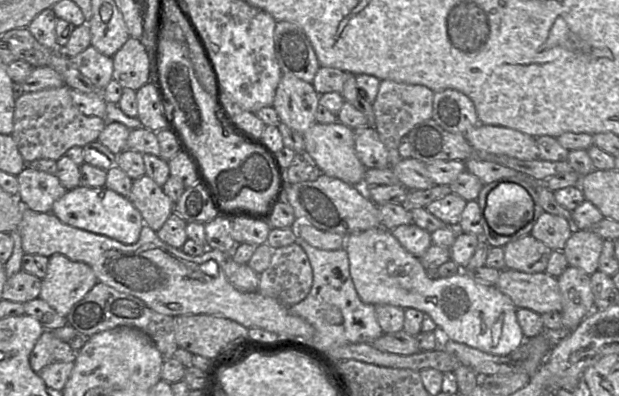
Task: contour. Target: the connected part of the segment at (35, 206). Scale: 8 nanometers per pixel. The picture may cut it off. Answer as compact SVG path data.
M28 165L16 176L18 199L24 207L39 213L51 213L53 204L66 192L54 174L38 171Z

